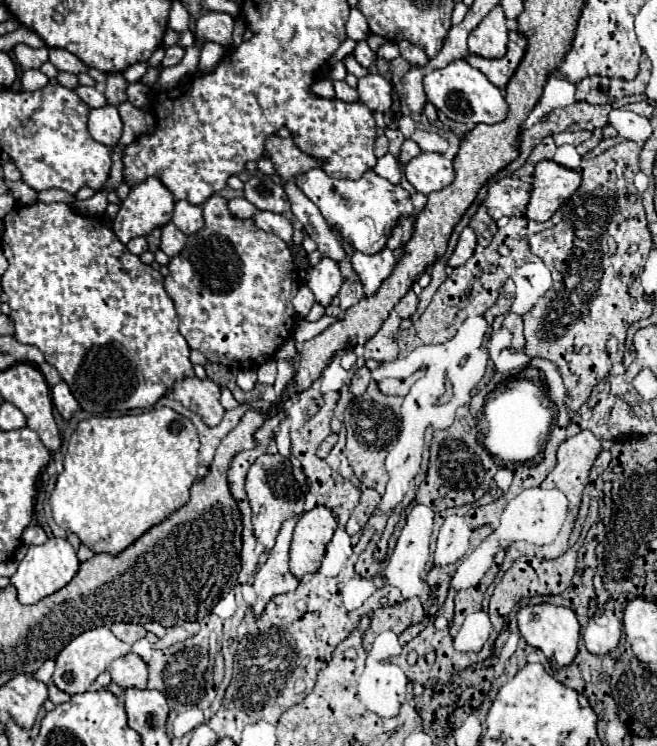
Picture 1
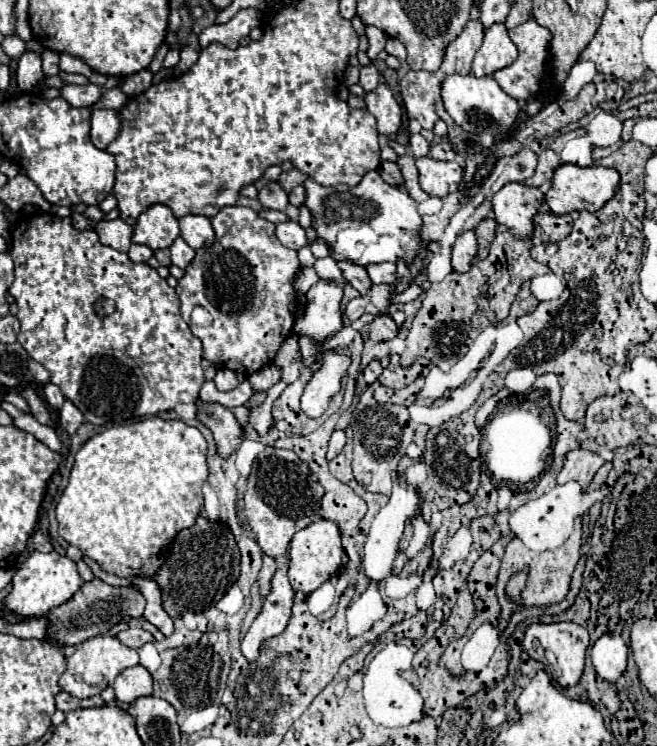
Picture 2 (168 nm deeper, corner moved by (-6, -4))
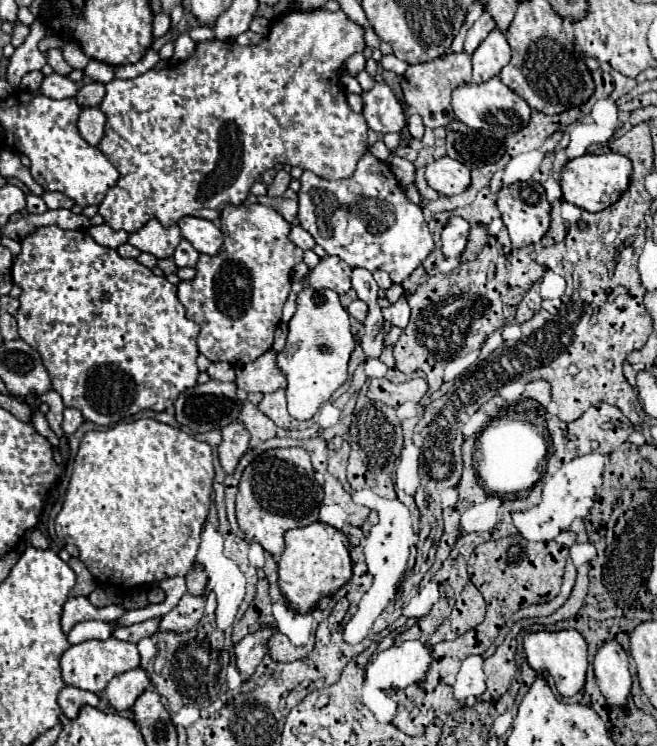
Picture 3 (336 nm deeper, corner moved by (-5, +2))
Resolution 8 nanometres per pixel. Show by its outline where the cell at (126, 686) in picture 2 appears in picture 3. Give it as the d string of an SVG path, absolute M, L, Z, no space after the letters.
M138 667L132 671L126 671L122 675L116 675L108 687L106 687L106 695L108 701L114 709L122 711L122 709L130 709L134 705L134 701L146 691L146 687L150 685L148 673Z

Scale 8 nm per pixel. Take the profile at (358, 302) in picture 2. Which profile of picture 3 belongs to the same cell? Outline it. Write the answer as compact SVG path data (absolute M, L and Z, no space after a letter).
M356 299L356 301L352 301L352 303L350 303L348 313L350 313L356 321L364 321L364 317L366 317L366 313L368 313L368 307L366 307L366 303L364 303L364 301Z

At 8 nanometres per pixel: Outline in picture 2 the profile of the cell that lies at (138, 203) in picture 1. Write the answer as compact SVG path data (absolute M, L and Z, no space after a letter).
M151 205L145 213L139 215L133 231L133 243L147 245L149 249L171 247L179 237L179 223L173 217L171 209L165 205Z

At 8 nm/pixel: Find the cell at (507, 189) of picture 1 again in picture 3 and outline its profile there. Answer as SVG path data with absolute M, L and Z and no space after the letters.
M518 181L512 183L504 189L498 191L498 201L496 201L500 213L502 213L502 221L510 233L512 245L514 247L526 247L532 243L538 243L544 233L548 231L550 225L550 203L546 199L546 191L540 183L536 181Z

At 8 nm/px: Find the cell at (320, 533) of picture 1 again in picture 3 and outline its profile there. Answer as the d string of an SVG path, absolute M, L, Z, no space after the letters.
M322 521L290 529L286 531L286 549L278 561L278 567L280 591L284 593L286 601L298 613L308 613L322 597L336 593L352 577L348 537Z

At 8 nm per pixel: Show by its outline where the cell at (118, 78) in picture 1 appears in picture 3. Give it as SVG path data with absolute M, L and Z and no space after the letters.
M88 83L88 85L82 85L76 99L80 107L98 107L104 95L106 95L106 89L102 83Z

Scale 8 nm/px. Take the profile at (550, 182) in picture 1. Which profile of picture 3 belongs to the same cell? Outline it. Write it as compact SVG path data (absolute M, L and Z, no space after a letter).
M604 153L604 155L582 155L570 159L562 169L562 199L586 211L602 211L626 191L632 173L632 163L628 157L618 153Z

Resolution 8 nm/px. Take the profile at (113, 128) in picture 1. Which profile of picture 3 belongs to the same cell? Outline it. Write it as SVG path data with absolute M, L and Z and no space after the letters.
M100 107L82 109L78 119L78 131L90 145L98 145L102 141L104 125L106 125L106 115L102 115Z

